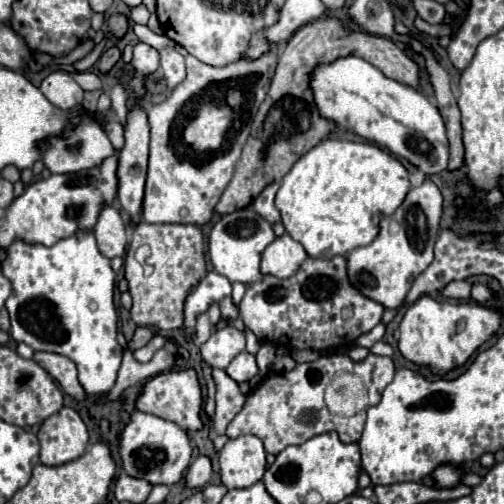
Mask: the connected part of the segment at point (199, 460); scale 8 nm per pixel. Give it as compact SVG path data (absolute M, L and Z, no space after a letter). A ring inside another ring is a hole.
M198 455L188 467L186 485L192 487L192 489L200 489L210 481L210 477L212 477L212 461L210 461L210 457Z

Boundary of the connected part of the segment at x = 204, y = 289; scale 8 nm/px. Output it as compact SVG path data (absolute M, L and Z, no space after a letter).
M210 271L198 283L198 287L188 295L186 305L184 305L184 331L188 333L188 337L192 337L196 315L204 313L212 303L218 303L230 293L232 293L232 283L214 271Z

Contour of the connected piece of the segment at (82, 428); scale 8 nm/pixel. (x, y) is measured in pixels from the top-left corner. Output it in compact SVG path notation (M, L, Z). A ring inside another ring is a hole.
M62 407L40 425L38 441L40 461L44 465L62 465L84 453L88 429L72 407Z

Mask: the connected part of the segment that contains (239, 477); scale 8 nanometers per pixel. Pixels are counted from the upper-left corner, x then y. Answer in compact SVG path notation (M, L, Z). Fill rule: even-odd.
M258 437L230 439L220 451L220 475L228 489L252 487L266 471L266 451Z

